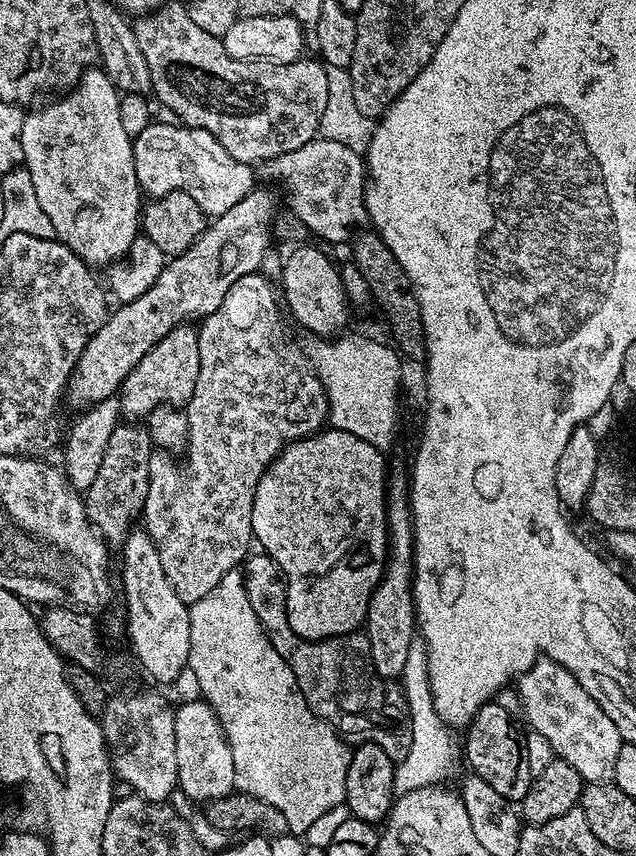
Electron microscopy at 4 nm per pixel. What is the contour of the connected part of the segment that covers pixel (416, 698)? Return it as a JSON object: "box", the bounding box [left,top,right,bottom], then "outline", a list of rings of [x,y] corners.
{"box":[394,638,453,794],"outline":[[[416,638],[410,646],[410,654],[406,654],[406,666],[399,674],[404,682],[402,693],[408,703],[408,722],[410,739],[406,754],[396,764],[394,786],[397,793],[403,794],[419,788],[431,788],[439,785],[444,771],[452,764],[452,735],[453,729],[444,723],[443,718],[434,710],[434,694],[428,681],[428,650],[424,647],[423,639]]]}

